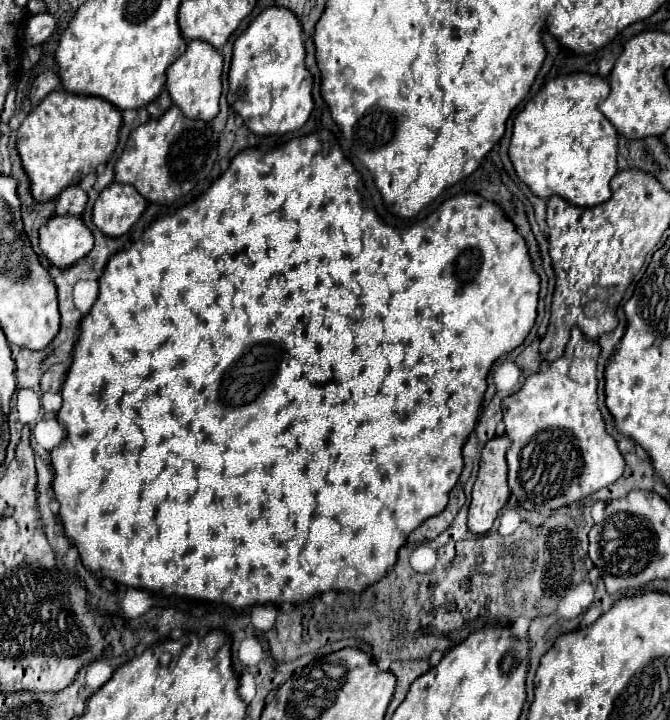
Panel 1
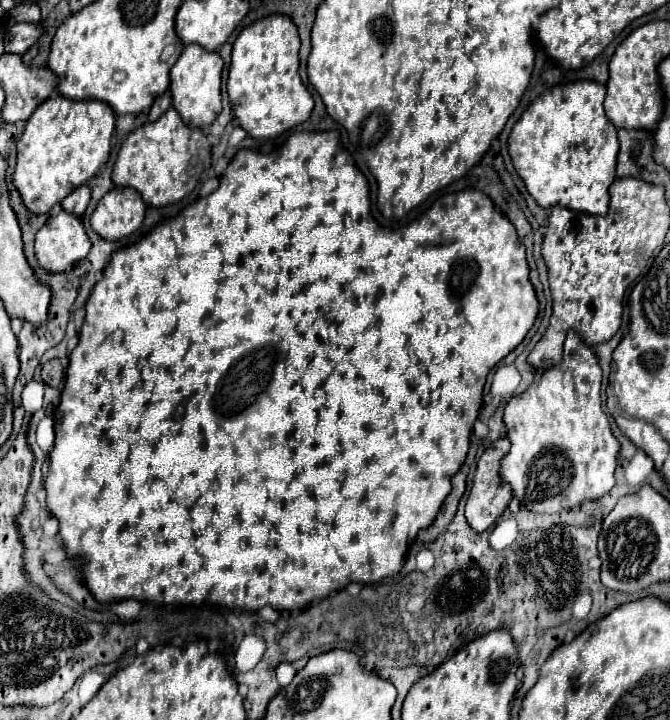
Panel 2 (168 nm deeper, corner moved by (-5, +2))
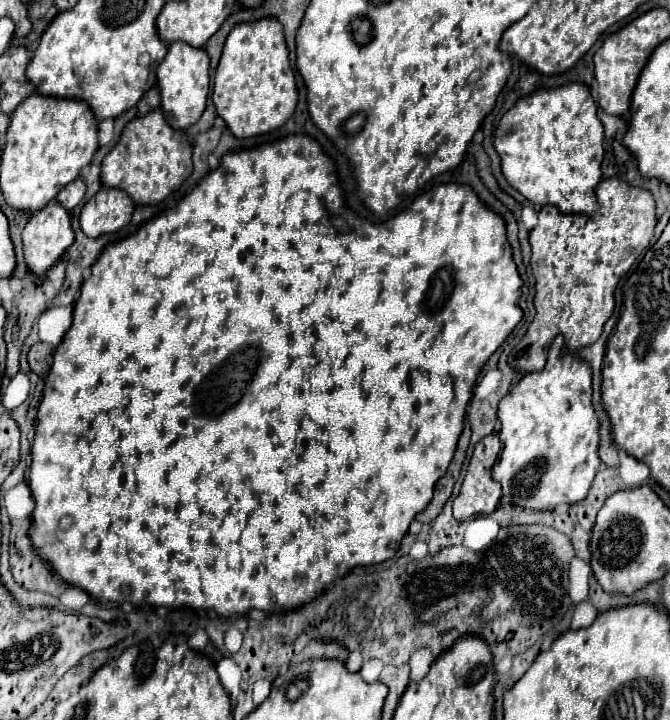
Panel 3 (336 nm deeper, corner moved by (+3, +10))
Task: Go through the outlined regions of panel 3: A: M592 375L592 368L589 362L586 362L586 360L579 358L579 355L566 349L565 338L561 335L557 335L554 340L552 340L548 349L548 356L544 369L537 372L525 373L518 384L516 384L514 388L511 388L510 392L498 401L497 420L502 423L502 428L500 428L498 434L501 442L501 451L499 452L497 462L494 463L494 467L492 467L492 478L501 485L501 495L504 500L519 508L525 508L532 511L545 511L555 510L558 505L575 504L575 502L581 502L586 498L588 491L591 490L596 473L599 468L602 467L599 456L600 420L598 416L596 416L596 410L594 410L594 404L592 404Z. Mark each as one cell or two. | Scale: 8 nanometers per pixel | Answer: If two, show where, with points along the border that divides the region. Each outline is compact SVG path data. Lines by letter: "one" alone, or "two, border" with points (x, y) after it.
A: one

